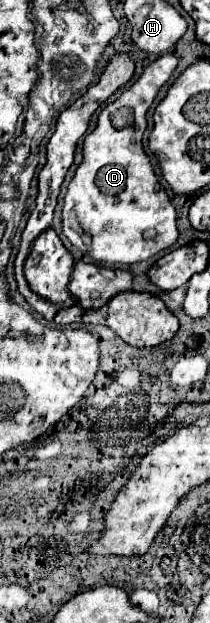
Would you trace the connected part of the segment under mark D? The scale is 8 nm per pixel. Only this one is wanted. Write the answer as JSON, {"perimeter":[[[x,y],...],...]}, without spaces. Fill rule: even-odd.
{"perimeter":[[[170,53],[152,61],[132,87],[124,89],[114,103],[102,109],[96,129],[84,139],[84,161],[64,195],[62,231],[74,247],[88,253],[94,261],[132,265],[172,247],[178,239],[176,211],[166,191],[158,185],[152,163],[142,149],[146,113],[176,65],[178,59]],[[120,111],[128,111],[128,125],[116,129],[112,115]]]}

